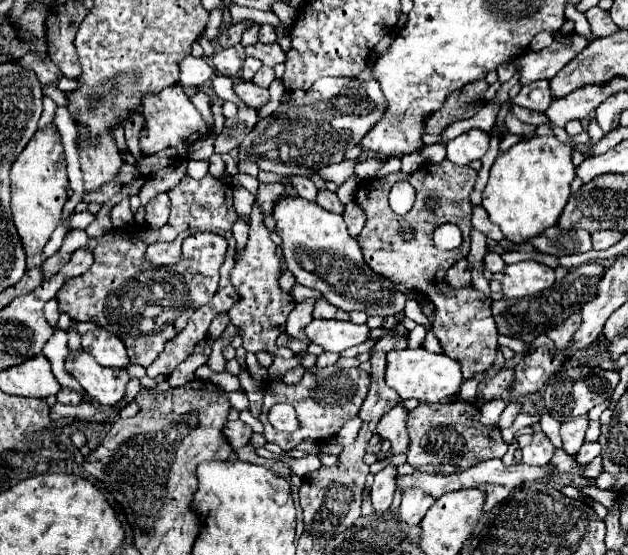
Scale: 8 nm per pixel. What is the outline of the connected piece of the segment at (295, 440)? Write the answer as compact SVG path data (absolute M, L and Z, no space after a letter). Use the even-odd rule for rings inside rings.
M327 366L327 368L307 368L305 376L301 382L287 386L283 382L265 382L265 400L263 400L263 410L261 410L261 422L265 426L265 438L267 442L277 442L279 448L283 450L293 450L301 440L313 438L317 442L323 442L337 434L343 426L345 420L353 418L359 414L359 408L367 396L369 390L369 376L361 368L339 368L339 366ZM343 384L349 384L351 388L343 388ZM277 402L287 402L295 406L301 428L297 432L279 432L271 426L269 422L269 408Z

